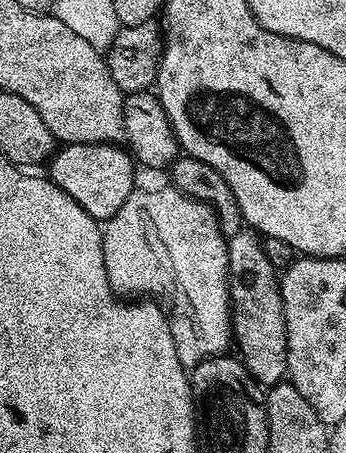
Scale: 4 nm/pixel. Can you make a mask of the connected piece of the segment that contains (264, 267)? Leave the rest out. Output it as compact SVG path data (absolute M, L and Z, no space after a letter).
M241 227L228 242L228 294L232 304L234 349L246 371L261 387L280 384L288 377L288 332L280 294L280 277L266 259L261 234Z

